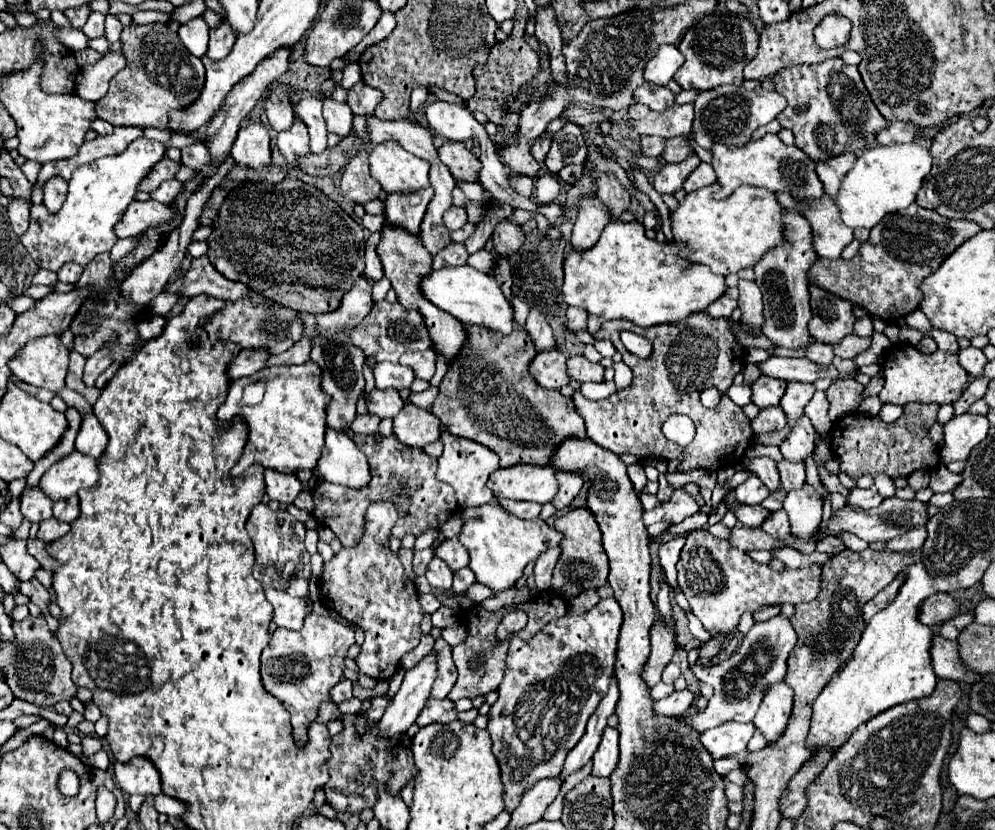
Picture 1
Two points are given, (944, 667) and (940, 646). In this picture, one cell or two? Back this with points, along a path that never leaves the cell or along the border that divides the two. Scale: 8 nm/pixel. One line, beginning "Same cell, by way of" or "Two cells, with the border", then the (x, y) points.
Same cell, by way of (940, 657)

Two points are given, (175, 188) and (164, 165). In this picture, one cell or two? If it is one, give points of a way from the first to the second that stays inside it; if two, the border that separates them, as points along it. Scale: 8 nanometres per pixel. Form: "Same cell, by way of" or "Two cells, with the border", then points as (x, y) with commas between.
Two cells, with the border (150, 193), (153, 190), (159, 188), (159, 186), (163, 182), (165, 182), (165, 180), (170, 180), (171, 178), (175, 177)

